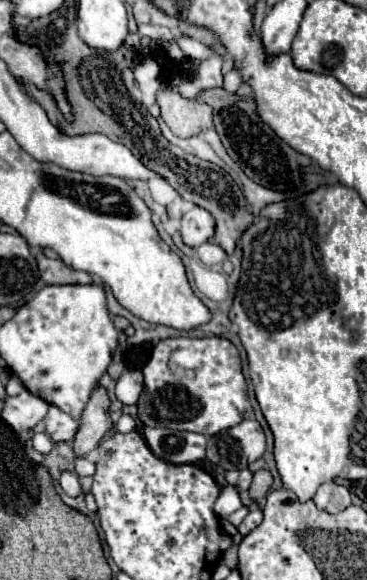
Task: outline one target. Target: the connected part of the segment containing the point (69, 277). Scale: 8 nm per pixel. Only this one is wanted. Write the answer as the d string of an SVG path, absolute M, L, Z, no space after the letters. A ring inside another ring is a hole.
M42 251L36 253L38 269L40 275L46 283L50 285L60 285L60 283L92 283L90 275L84 271L76 271L72 267L66 267L60 259L48 259Z

